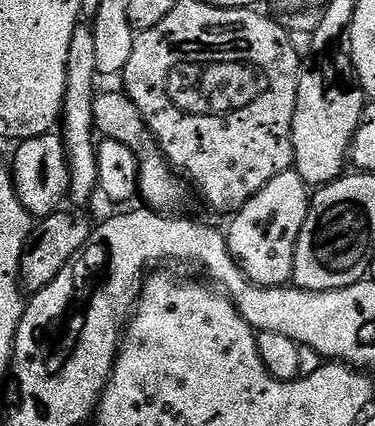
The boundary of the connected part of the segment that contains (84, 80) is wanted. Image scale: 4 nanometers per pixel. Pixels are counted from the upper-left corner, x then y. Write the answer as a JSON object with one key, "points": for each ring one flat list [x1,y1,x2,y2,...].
{"points":[[78,26,75,34,71,34,71,46,67,50,67,90,63,98,61,107,60,127,65,127,63,139,65,142,65,151,69,154,69,195,70,201,74,200,77,204,85,204,92,198,93,192,98,191,97,187,97,144,93,140,95,136,95,124,93,128,93,103,97,100,97,80,99,73,95,66,95,34,92,27]]}

